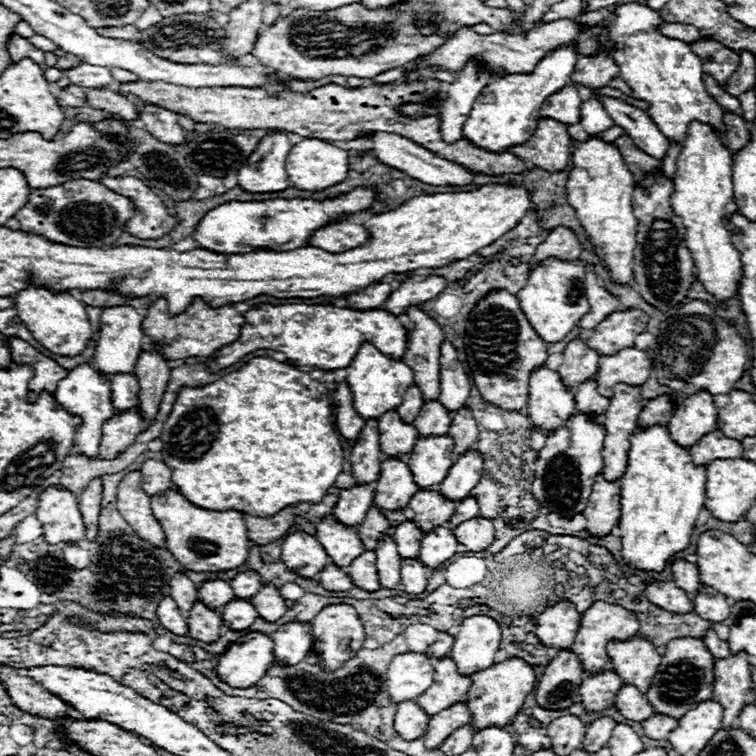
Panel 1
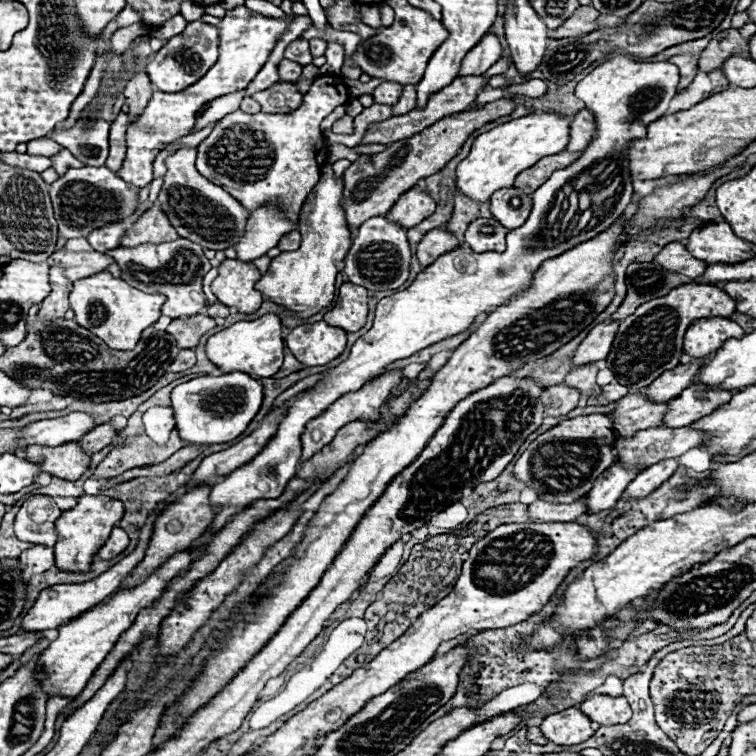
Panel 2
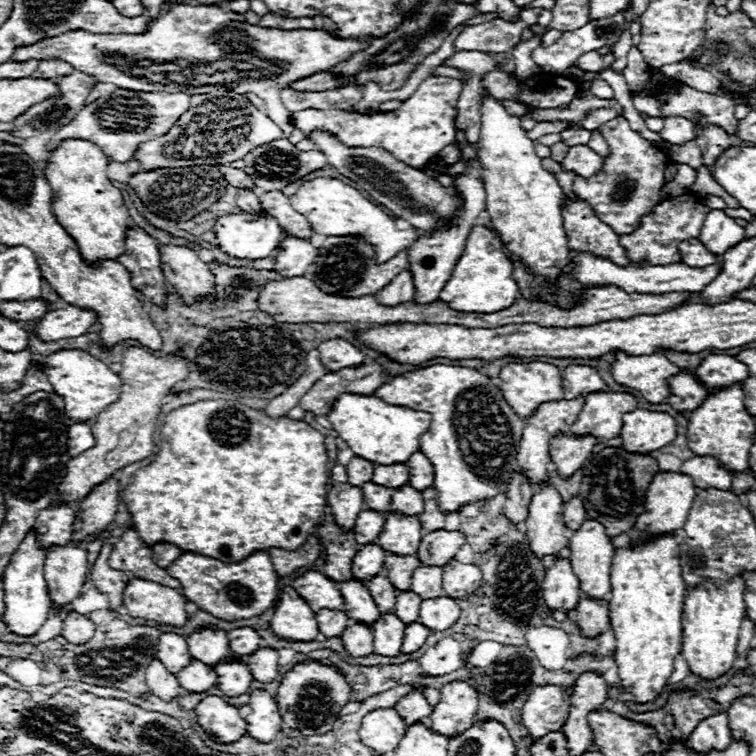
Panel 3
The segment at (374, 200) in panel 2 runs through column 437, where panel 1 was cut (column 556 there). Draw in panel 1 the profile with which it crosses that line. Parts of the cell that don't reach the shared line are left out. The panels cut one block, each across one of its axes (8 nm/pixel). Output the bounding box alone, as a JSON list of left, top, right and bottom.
[510,118,572,172]

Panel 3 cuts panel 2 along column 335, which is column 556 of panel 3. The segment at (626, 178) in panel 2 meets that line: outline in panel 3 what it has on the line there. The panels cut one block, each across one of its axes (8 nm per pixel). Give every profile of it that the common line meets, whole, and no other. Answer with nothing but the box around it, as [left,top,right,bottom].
[500,362,564,418]

